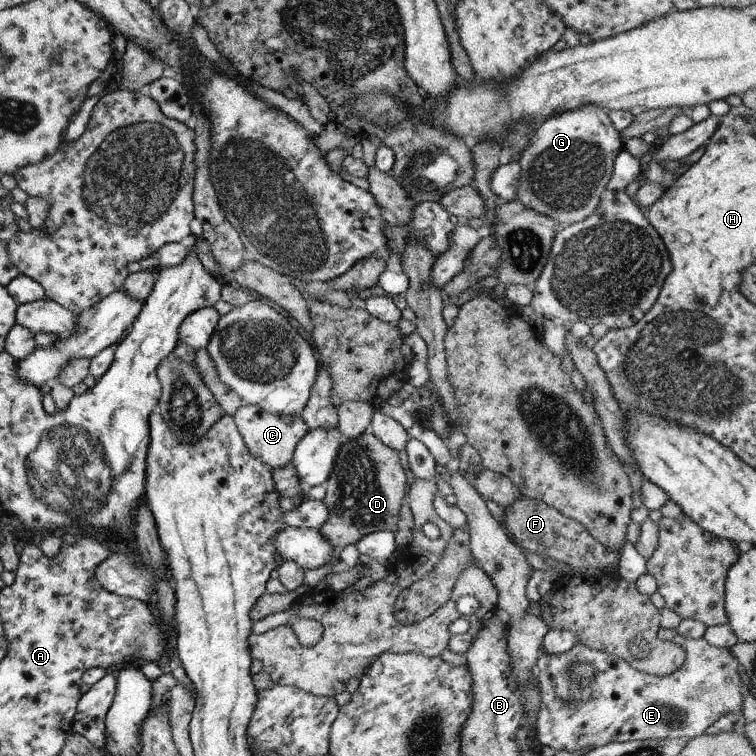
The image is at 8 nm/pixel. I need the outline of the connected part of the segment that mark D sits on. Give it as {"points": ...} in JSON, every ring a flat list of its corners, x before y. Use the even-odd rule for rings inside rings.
{"points":[[369,430,354,439,343,439,334,467,323,485,326,493,322,503,328,510,328,520,318,529,337,551,347,544,355,544,366,534,396,530,399,507,409,490,397,451,385,446]]}

